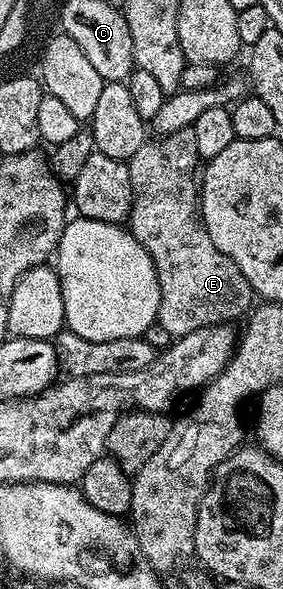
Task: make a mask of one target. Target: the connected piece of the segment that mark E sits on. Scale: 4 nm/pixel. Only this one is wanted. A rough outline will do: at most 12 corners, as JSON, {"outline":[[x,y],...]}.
{"outline":[[191,128],[127,161],[130,230],[175,338],[253,307],[200,214]]}

